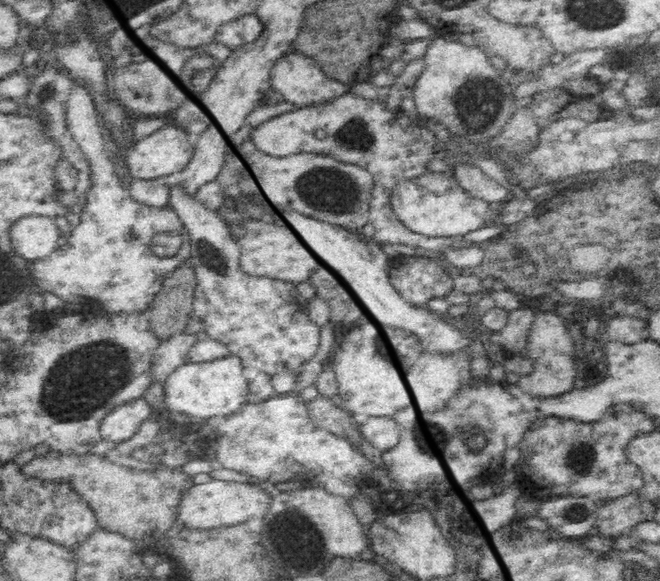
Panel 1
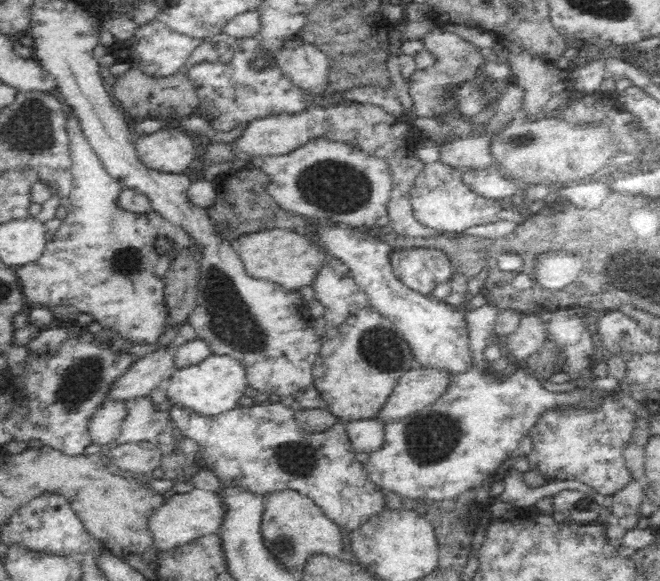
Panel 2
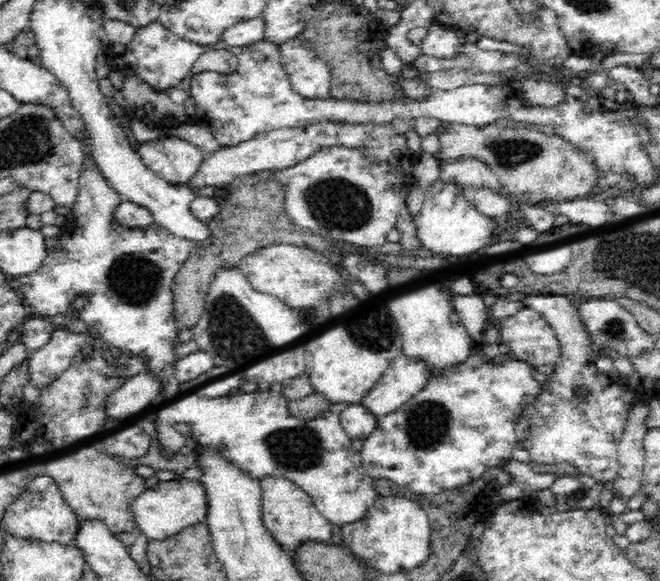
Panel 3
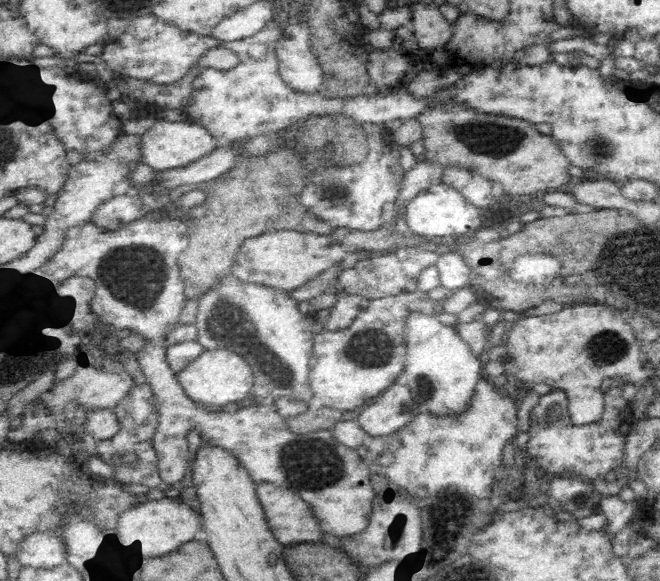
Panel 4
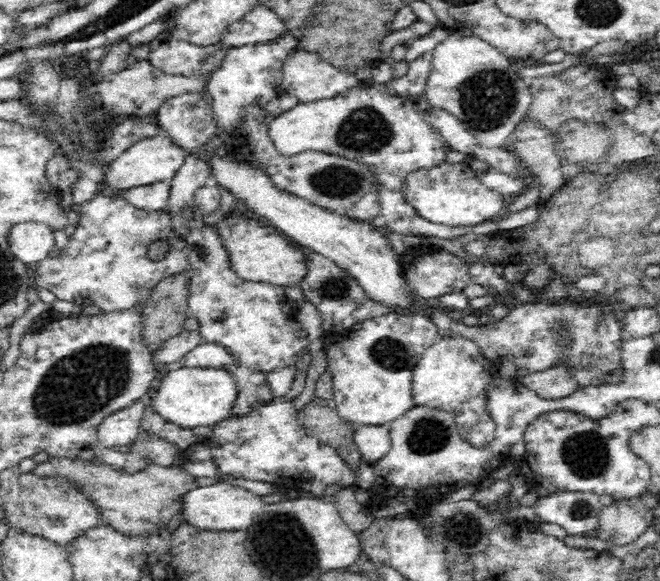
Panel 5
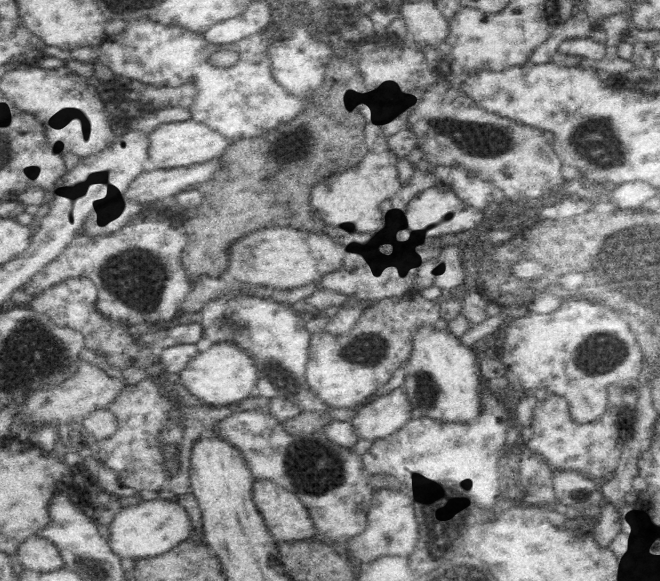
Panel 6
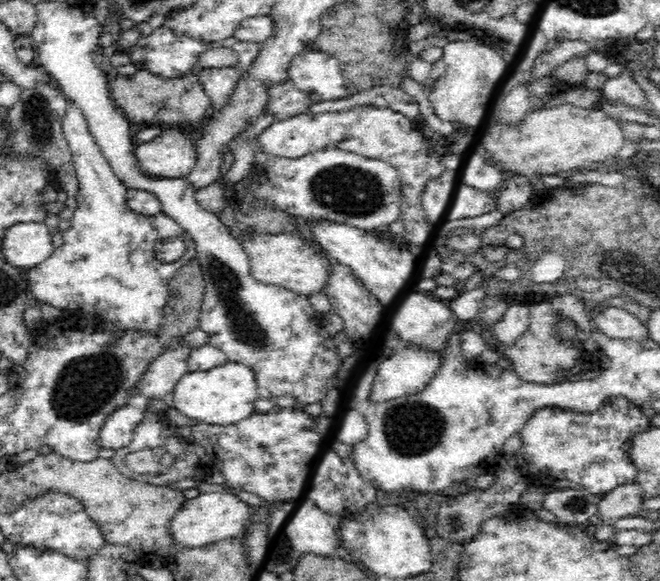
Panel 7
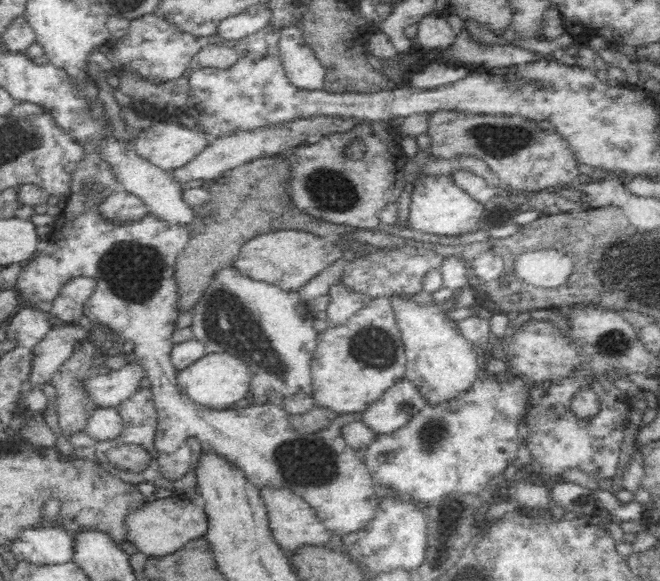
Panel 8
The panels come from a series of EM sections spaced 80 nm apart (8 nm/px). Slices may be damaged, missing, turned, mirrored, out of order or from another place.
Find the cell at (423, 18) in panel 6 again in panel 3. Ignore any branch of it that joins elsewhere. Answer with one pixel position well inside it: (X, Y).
(442, 42)

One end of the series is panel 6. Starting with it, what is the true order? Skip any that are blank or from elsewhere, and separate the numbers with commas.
6, 4, 8, 3, 2, 7, 1, 5

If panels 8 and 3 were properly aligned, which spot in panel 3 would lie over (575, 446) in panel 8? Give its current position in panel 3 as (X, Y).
(571, 437)

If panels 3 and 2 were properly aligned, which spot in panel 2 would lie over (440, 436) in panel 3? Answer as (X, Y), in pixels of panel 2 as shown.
(444, 447)

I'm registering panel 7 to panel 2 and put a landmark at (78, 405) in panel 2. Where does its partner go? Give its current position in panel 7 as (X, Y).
(85, 408)

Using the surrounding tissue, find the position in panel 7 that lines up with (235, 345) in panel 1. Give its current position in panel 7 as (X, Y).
(242, 355)

